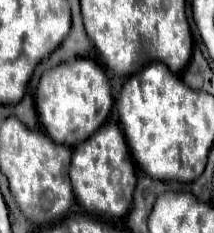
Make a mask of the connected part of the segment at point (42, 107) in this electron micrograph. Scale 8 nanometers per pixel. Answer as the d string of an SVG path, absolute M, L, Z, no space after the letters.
M88 57L60 63L46 71L36 89L36 111L50 139L60 145L78 145L88 139L108 117L112 109L110 81L100 63Z

